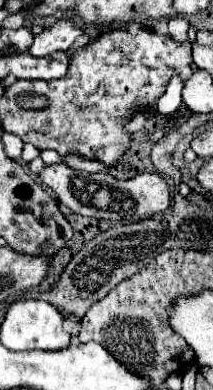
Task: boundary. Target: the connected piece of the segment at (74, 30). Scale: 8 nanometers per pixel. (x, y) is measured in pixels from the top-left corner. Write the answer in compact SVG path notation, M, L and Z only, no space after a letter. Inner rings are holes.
M61 19L55 25L47 27L43 33L35 35L33 45L27 49L29 55L49 55L53 51L67 51L71 43L83 35L73 19Z

